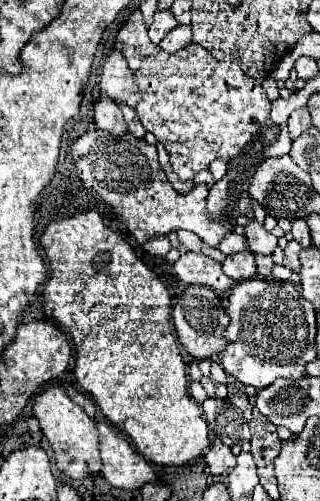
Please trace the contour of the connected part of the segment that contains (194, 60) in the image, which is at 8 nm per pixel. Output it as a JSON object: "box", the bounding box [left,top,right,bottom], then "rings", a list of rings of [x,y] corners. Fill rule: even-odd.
{"box":[135,43,271,181],"rings":[[[195,43],[183,47],[175,55],[159,51],[157,55],[145,57],[141,67],[135,71],[135,79],[141,87],[141,101],[137,103],[135,111],[143,127],[153,133],[157,141],[169,151],[171,167],[181,181],[193,181],[193,177],[207,169],[215,159],[229,161],[235,157],[253,137],[253,133],[269,119],[271,101],[267,99],[265,89],[247,77],[235,61],[217,61],[207,49]]]}

